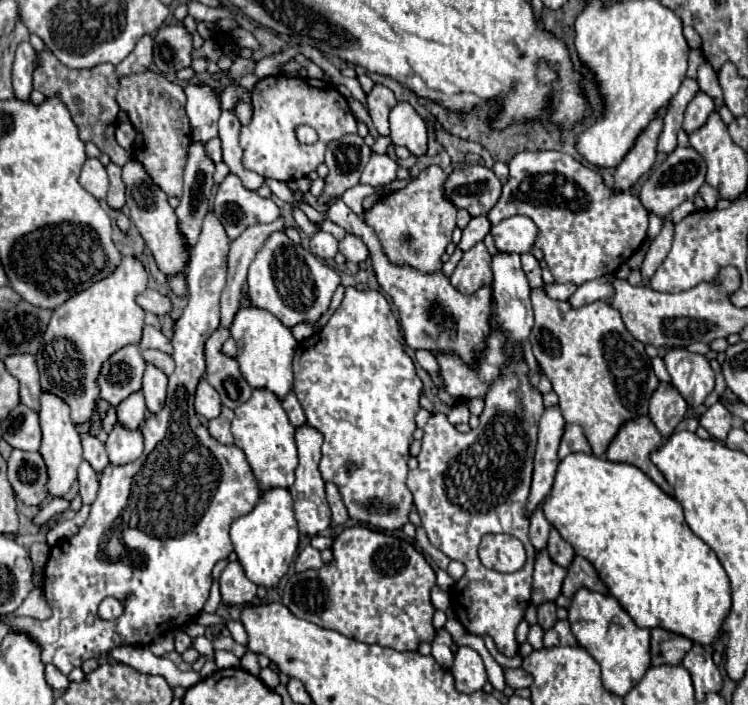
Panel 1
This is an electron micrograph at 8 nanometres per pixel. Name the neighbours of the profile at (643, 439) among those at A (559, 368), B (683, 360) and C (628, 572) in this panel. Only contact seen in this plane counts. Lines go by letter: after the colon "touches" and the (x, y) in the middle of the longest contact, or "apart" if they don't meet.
A: touches (619, 428)
B: apart
C: touches (641, 471)

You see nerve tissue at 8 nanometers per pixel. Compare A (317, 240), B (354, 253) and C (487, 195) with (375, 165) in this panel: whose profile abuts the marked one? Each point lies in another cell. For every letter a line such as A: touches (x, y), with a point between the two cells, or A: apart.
A: apart
B: apart
C: apart

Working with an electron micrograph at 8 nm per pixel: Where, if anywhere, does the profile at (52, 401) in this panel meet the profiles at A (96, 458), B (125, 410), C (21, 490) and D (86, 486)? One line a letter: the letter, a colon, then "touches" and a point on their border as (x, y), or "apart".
A: touches (80, 441)
B: apart
C: touches (47, 472)
D: touches (77, 471)

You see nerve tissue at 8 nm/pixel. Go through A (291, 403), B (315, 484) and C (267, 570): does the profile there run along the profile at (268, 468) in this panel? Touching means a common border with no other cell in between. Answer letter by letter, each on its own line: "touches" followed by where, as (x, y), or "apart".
A: touches (286, 414)
B: touches (296, 456)
C: touches (275, 486)

